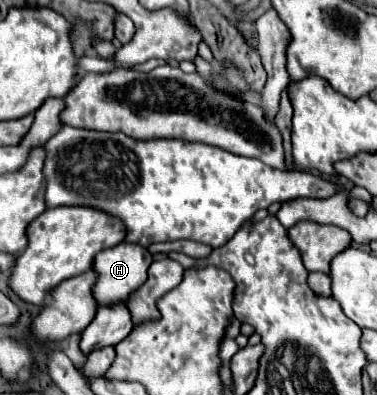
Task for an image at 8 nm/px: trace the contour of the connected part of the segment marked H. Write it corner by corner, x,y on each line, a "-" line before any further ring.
125,241
111,249
101,251
93,263
93,269
97,271
93,297
95,297
97,305
109,307
109,305
117,305
117,303
127,303
127,299
147,281
147,269
149,269
151,261
153,259
147,253
147,249
143,249
135,243
125,243

